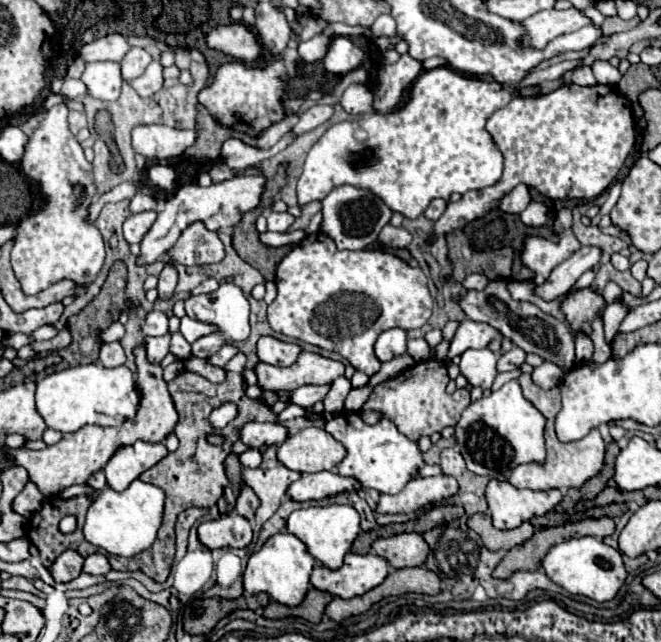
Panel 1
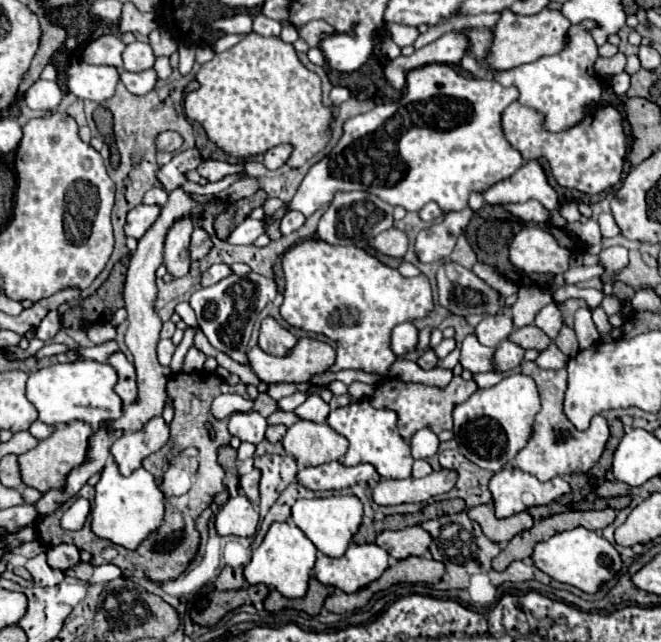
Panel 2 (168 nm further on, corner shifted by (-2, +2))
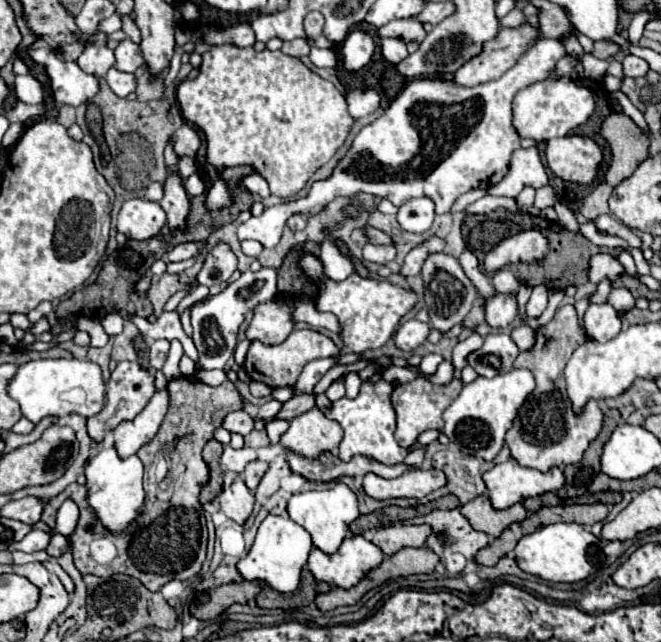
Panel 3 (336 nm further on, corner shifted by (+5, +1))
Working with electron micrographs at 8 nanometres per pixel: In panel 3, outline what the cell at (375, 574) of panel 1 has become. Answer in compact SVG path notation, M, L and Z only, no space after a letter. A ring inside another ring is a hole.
M348 536L334 554L312 548L308 570L320 582L328 582L338 588L352 588L382 560L384 552L370 540L364 536Z

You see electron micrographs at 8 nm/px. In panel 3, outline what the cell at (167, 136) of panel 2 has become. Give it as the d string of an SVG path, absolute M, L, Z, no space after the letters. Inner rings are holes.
M182 124L170 140L178 156L194 156L200 148L200 136L190 124Z

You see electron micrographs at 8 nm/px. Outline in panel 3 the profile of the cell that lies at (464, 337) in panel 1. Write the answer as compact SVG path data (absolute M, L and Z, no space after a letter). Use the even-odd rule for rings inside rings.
M496 294L486 304L486 322L492 328L506 328L518 316L516 294Z

